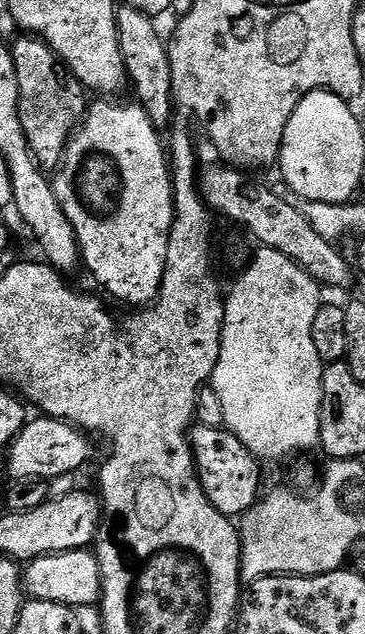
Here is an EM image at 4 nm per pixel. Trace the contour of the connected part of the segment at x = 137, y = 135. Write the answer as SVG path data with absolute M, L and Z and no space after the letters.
M103 99L100 103L92 102L88 106L87 114L84 115L82 123L75 128L71 140L63 151L62 160L53 175L55 195L59 198L59 204L63 207L65 217L70 221L75 230L75 240L79 243L82 266L84 268L87 266L95 274L96 281L113 298L124 299L127 303L139 303L135 305L150 304L159 295L159 290L163 284L165 265L167 264L171 226L175 220L175 188L171 182L169 155L165 150L164 140L162 143L159 140L159 135L161 135L160 128L155 126L155 122L151 120L147 110L143 108L143 104L138 101L132 101L132 103L110 103L109 100Z

